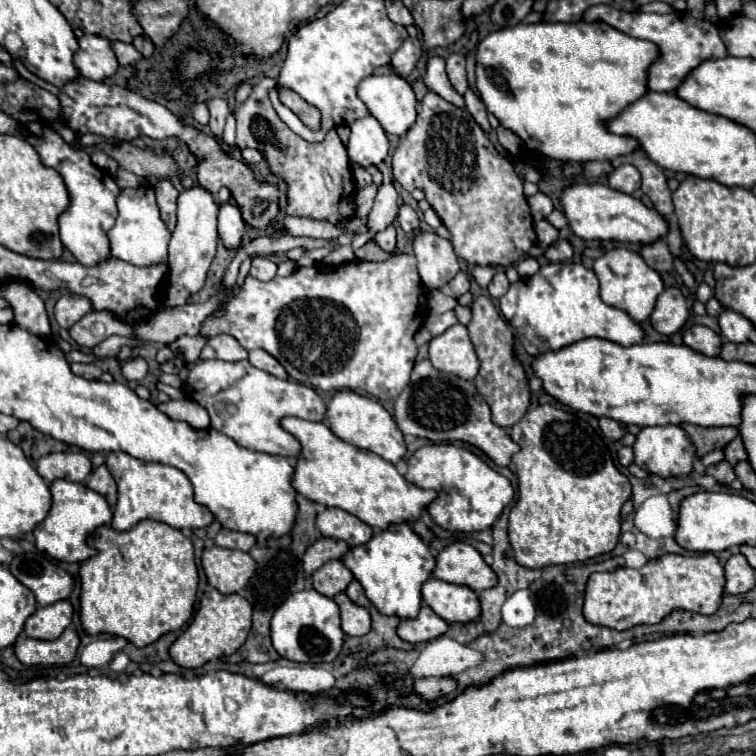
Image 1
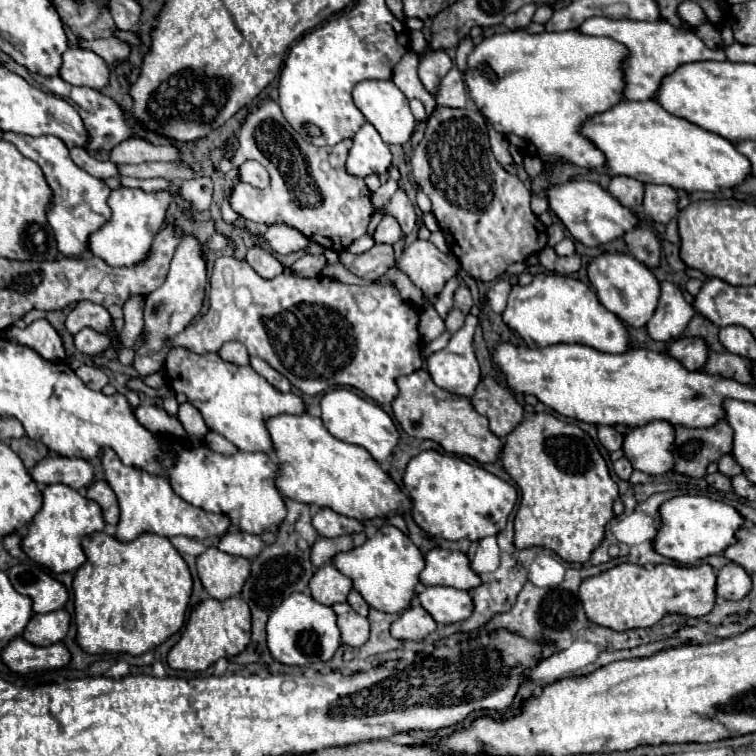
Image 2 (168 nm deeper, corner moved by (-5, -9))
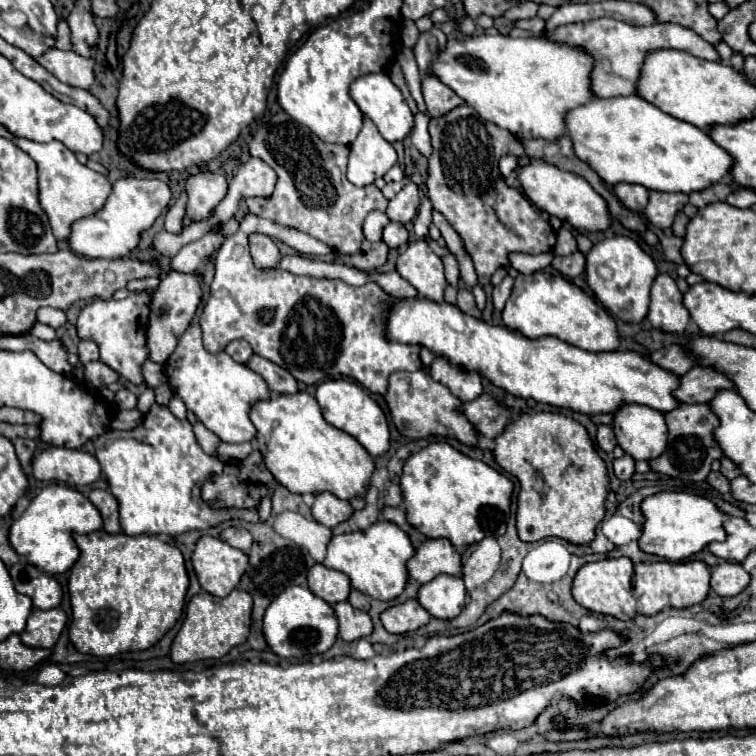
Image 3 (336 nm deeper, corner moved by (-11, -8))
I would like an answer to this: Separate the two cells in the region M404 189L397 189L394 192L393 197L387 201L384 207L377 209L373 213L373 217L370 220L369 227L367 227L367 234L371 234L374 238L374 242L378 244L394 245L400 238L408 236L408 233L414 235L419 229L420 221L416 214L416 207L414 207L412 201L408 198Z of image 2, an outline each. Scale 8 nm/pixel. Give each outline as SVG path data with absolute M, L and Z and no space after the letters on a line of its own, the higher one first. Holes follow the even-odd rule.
M399 187L394 192L393 197L390 197L390 200L387 201L386 205L373 213L369 227L367 227L367 234L373 234L376 226L379 225L380 220L384 216L392 216L393 219L396 219L405 236L408 236L408 233L414 235L417 232L420 221L416 214L416 207L414 207L406 194L404 189Z
M384 216L379 225L376 226L372 236L375 243L392 246L405 235L396 219L393 219L392 216Z

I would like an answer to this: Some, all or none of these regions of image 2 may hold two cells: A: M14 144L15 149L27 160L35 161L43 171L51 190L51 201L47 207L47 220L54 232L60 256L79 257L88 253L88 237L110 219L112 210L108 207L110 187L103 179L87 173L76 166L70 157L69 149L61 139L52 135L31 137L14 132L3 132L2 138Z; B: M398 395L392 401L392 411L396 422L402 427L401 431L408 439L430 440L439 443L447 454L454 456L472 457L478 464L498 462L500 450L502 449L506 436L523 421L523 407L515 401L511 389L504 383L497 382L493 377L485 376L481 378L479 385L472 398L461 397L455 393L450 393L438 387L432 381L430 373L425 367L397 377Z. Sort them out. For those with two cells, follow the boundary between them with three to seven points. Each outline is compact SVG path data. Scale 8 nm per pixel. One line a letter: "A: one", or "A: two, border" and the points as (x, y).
A: one
B: two, border (470, 398), (471, 405), (487, 419), (488, 427), (502, 440)

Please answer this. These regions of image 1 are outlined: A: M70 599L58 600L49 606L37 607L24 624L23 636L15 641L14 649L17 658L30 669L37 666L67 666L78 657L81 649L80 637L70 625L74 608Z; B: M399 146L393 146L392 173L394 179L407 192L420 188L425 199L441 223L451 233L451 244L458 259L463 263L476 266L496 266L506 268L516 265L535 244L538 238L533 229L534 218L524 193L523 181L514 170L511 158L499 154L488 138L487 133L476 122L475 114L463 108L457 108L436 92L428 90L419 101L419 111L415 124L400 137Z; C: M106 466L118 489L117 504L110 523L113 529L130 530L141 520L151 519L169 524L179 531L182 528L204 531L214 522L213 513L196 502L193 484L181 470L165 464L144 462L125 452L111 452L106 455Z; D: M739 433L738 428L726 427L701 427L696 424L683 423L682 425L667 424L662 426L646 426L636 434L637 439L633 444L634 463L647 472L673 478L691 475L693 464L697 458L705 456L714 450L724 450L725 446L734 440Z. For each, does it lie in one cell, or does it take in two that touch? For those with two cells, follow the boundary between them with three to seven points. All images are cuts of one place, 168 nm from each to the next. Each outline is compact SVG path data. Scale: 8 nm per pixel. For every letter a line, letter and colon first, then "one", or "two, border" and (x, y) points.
A: two, border (69, 627), (50, 640), (23, 636)
B: one
C: one
D: two, border (680, 425), (693, 444), (693, 450), (699, 457)

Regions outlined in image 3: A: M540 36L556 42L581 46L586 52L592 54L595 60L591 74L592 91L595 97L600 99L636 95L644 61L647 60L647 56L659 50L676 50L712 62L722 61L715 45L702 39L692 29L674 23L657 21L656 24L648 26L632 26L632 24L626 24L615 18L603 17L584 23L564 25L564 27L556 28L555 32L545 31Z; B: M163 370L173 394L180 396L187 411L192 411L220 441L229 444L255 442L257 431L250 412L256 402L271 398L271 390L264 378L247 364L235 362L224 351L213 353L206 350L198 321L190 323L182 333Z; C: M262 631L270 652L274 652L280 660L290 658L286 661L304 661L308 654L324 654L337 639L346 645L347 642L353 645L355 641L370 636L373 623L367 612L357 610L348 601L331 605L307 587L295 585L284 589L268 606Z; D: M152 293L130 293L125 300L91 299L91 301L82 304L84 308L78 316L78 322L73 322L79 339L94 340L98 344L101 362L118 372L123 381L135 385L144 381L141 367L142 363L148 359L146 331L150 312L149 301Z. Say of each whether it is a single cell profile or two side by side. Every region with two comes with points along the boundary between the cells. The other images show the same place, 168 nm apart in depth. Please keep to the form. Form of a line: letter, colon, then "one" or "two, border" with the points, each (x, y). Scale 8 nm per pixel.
A: one
B: one
C: two, border (333, 605), (333, 611), (338, 622), (338, 638)
D: one

